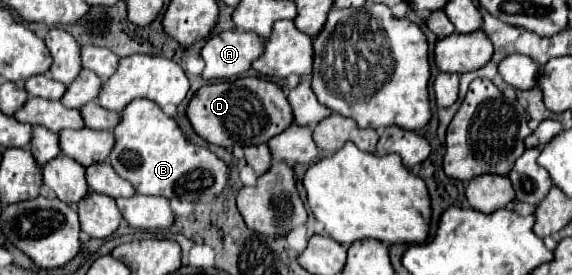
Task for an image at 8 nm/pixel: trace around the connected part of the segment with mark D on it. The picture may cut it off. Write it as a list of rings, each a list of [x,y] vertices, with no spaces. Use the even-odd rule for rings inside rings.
[[[243,77],[201,87],[191,99],[187,115],[197,135],[219,147],[249,147],[267,143],[269,137],[283,133],[295,121],[283,89],[263,77]]]

